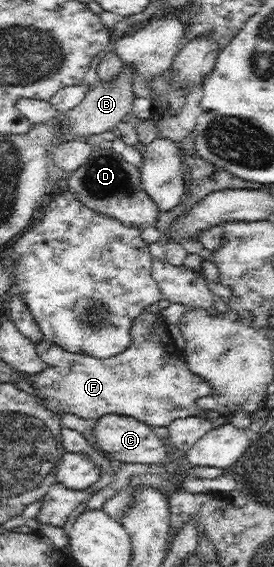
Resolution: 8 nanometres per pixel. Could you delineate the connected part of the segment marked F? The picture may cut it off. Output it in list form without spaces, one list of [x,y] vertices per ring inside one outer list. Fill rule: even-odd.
[[[144,310],[132,322],[129,333],[131,341],[126,350],[105,359],[71,353],[46,339],[37,342],[38,354],[47,365],[42,372],[28,375],[28,379],[32,381],[31,386],[39,396],[39,403],[56,414],[77,414],[80,418],[94,420],[105,414],[123,414],[141,420],[151,427],[168,426],[176,418],[188,418],[198,414],[200,409],[196,401],[214,393],[215,390],[204,378],[190,371],[185,359],[180,359],[180,350],[177,349],[163,316]]]

